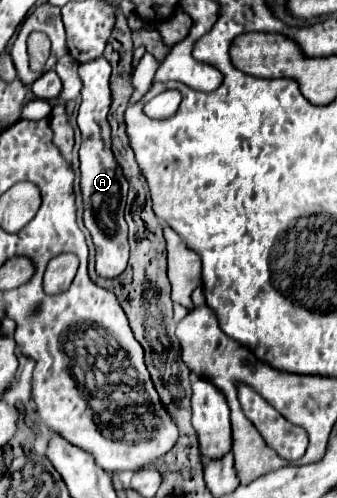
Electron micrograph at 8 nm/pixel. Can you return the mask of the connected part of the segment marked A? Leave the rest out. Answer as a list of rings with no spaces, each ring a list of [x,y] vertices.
[[[98,58],[78,68],[82,82],[82,104],[78,108],[78,128],[82,132],[80,146],[80,188],[84,196],[84,226],[88,228],[96,246],[96,272],[104,278],[116,278],[128,264],[128,226],[124,222],[124,206],[128,196],[128,182],[112,152],[112,134],[108,124],[108,112],[112,104],[110,92],[112,68],[108,60]]]

